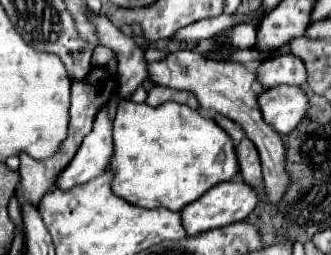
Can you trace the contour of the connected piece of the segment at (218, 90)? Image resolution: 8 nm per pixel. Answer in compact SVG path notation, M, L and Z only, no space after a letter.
M176 50L158 62L148 62L148 80L156 86L192 92L200 108L222 114L238 122L260 152L264 184L266 184L264 186L266 204L276 206L282 202L290 186L290 174L286 172L286 146L282 144L282 136L262 118L260 106L258 106L258 94L252 90L252 84L254 84L252 70L248 70L242 62L214 62L214 60L204 60L196 50Z

